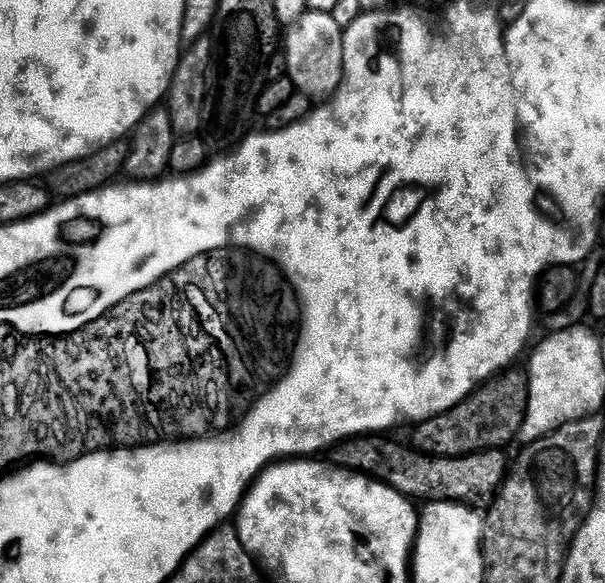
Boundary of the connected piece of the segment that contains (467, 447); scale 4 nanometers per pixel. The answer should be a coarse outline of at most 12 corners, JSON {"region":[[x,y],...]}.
{"region":[[502,371],[417,426],[431,457],[502,449],[526,418],[527,374]]}

